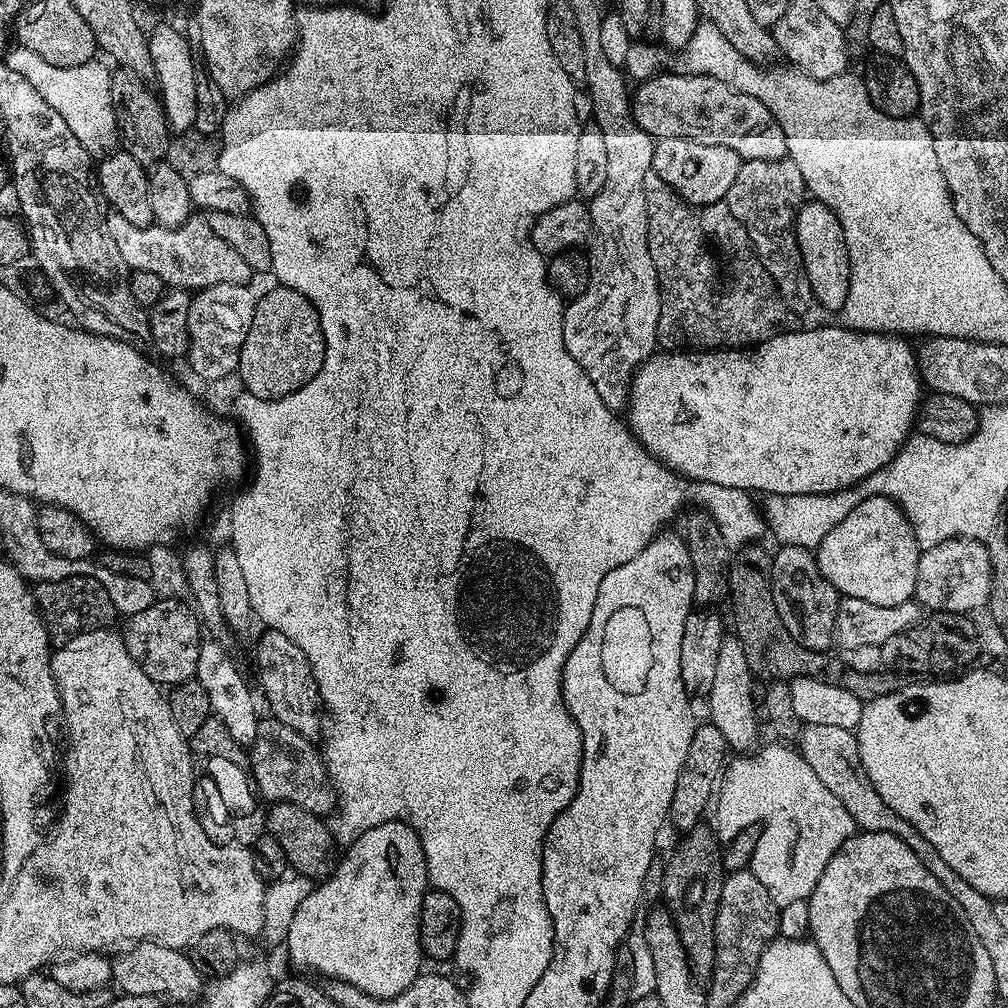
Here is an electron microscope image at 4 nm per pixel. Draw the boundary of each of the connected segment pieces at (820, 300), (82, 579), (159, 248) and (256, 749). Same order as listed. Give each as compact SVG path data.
M805 202L800 208L795 229L798 250L802 254L806 276L810 278L815 303L819 307L821 304L826 311L832 312L832 314L839 313L846 302L848 293L850 258L846 238L842 234L842 226L838 222L838 218L822 203Z
M85 576L62 578L58 582L39 581L35 585L36 610L44 619L49 641L63 646L76 636L93 632L99 628L111 629L117 623L118 613L114 602L106 594L100 580Z
M115 214L109 215L106 223L110 238L114 238L114 246L118 246L118 254L122 254L129 269L158 274L169 289L199 290L219 284L247 285L248 279L253 279L252 268L246 266L242 254L238 254L234 246L222 242L222 238L210 230L203 215L192 215L181 228L130 226L126 218Z
M261 719L256 740L250 745L250 777L256 783L256 791L268 802L302 806L302 810L321 818L327 817L338 804L336 789L317 745L298 734L298 730L290 730L286 722Z

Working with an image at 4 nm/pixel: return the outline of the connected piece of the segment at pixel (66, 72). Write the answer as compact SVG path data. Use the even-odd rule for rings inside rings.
M16 46L7 53L6 59L10 70L18 70L62 114L66 126L74 130L74 138L82 142L84 149L93 157L103 158L117 151L120 144L120 128L116 125L116 107L112 104L112 78L104 76L100 62L83 64L77 68L50 68L38 54ZM13 51L13 52L12 52ZM12 52L12 53L11 53Z

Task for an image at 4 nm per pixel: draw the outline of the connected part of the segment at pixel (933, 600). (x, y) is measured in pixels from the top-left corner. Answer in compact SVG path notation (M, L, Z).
M961 538L959 540L947 540L938 546L921 551L914 597L921 609L932 614L941 612L972 614L975 608L983 609L990 597L992 597L992 559L988 553L987 543L981 542L979 539Z

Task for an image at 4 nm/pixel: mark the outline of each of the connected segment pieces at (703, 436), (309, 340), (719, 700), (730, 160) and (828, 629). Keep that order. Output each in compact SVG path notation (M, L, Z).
M808 328L805 332L789 330L766 342L743 350L689 350L653 354L637 370L632 380L632 393L628 396L627 427L644 445L646 451L659 460L665 468L687 476L689 480L714 482L718 486L742 488L749 494L830 494L843 488L854 488L870 474L882 470L898 454L913 431L922 403L922 381L918 356L907 339L879 332L853 332L851 328Z
M275 286L256 302L254 318L242 346L238 377L244 383L243 391L257 400L280 400L294 394L317 376L324 365L324 335L320 325L320 315L316 308L302 294L283 286Z
M734 634L725 635L719 647L717 665L714 668L711 694L706 697L710 716L709 721L718 727L731 751L746 754L757 747L758 726L760 720L757 707L750 696L750 688L754 677L746 660L744 648Z
M665 136L657 139L652 149L652 171L689 206L727 201L728 191L730 186L734 186L734 178L738 178L741 163L740 156L724 146L696 144L686 138Z
M785 544L775 550L776 554L774 552L771 557L771 575L778 618L782 618L786 630L802 647L815 652L831 649L834 644L840 593L816 569L816 554L813 549Z

